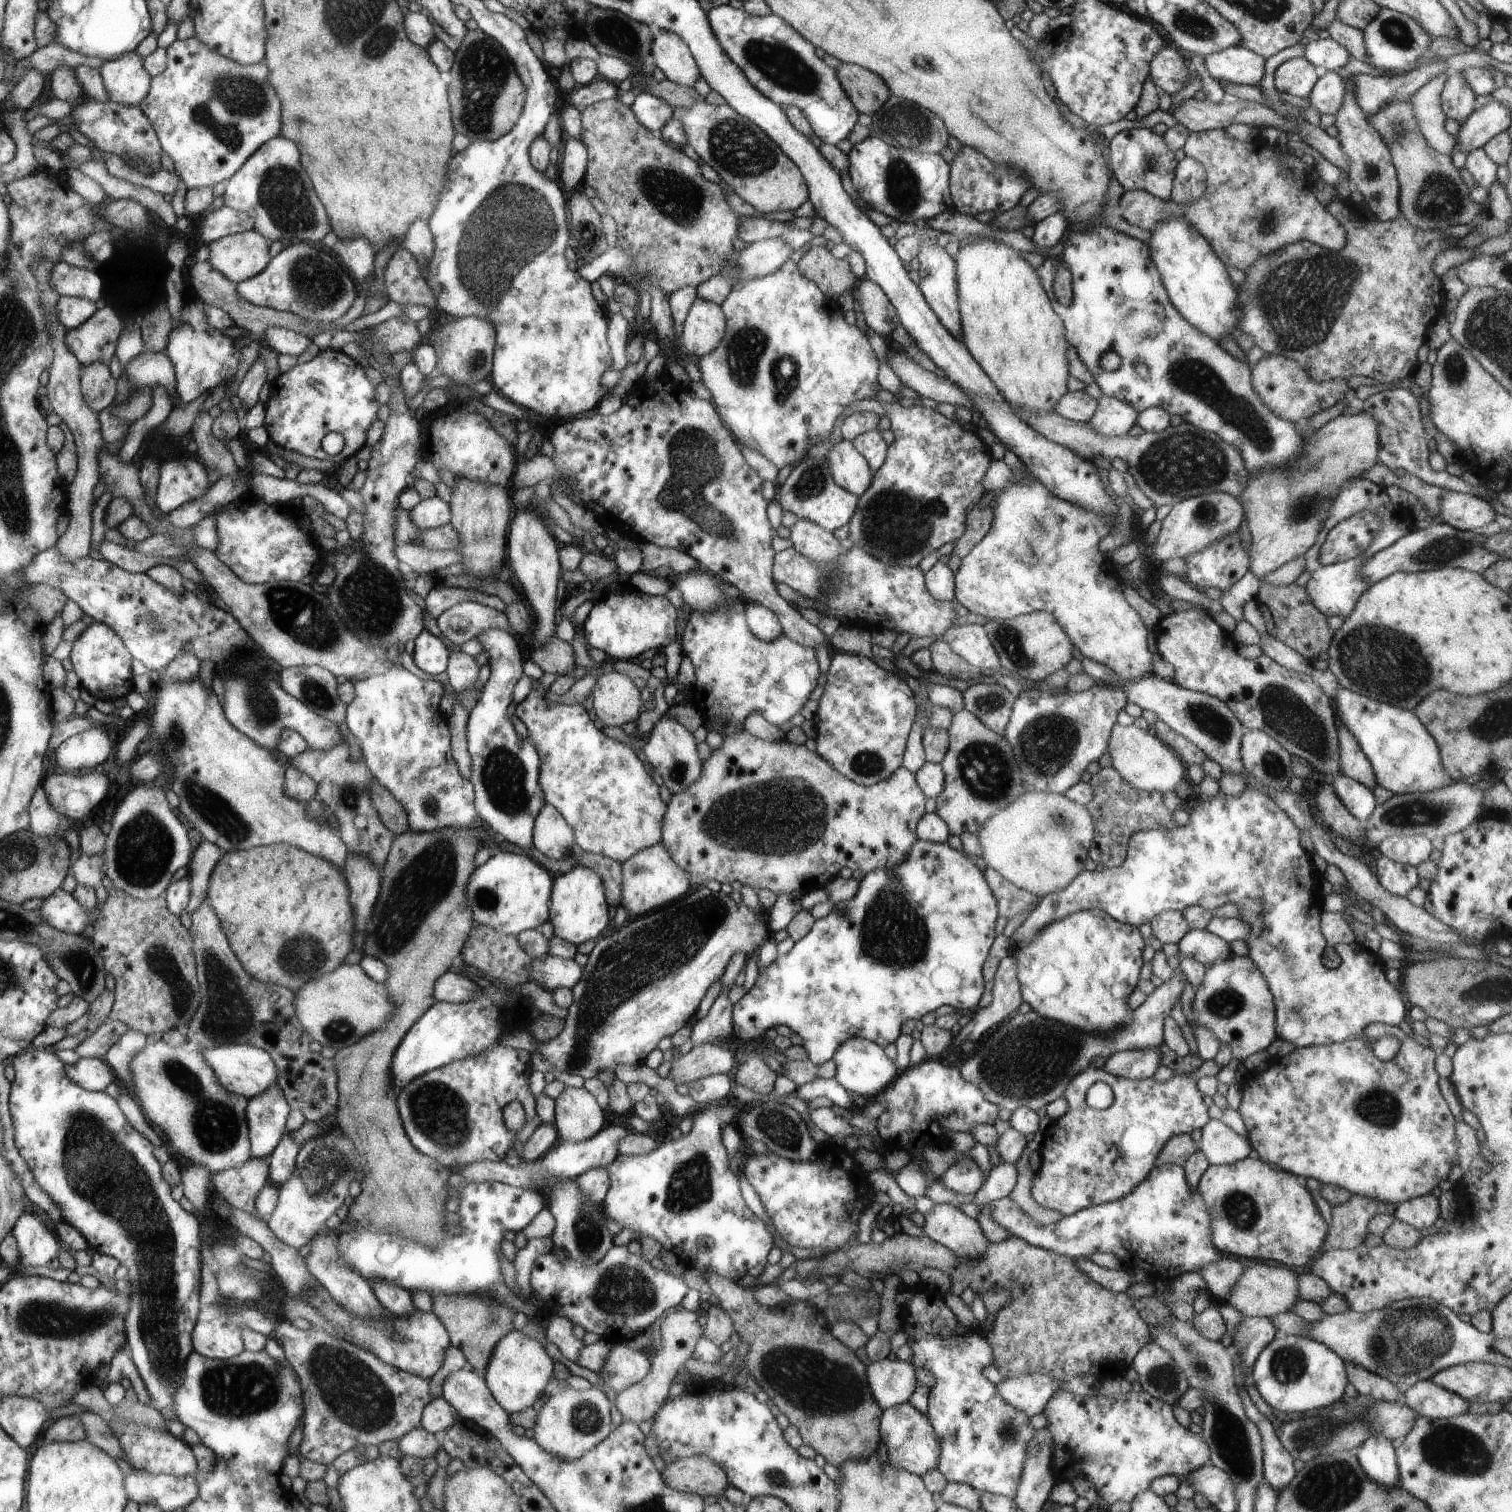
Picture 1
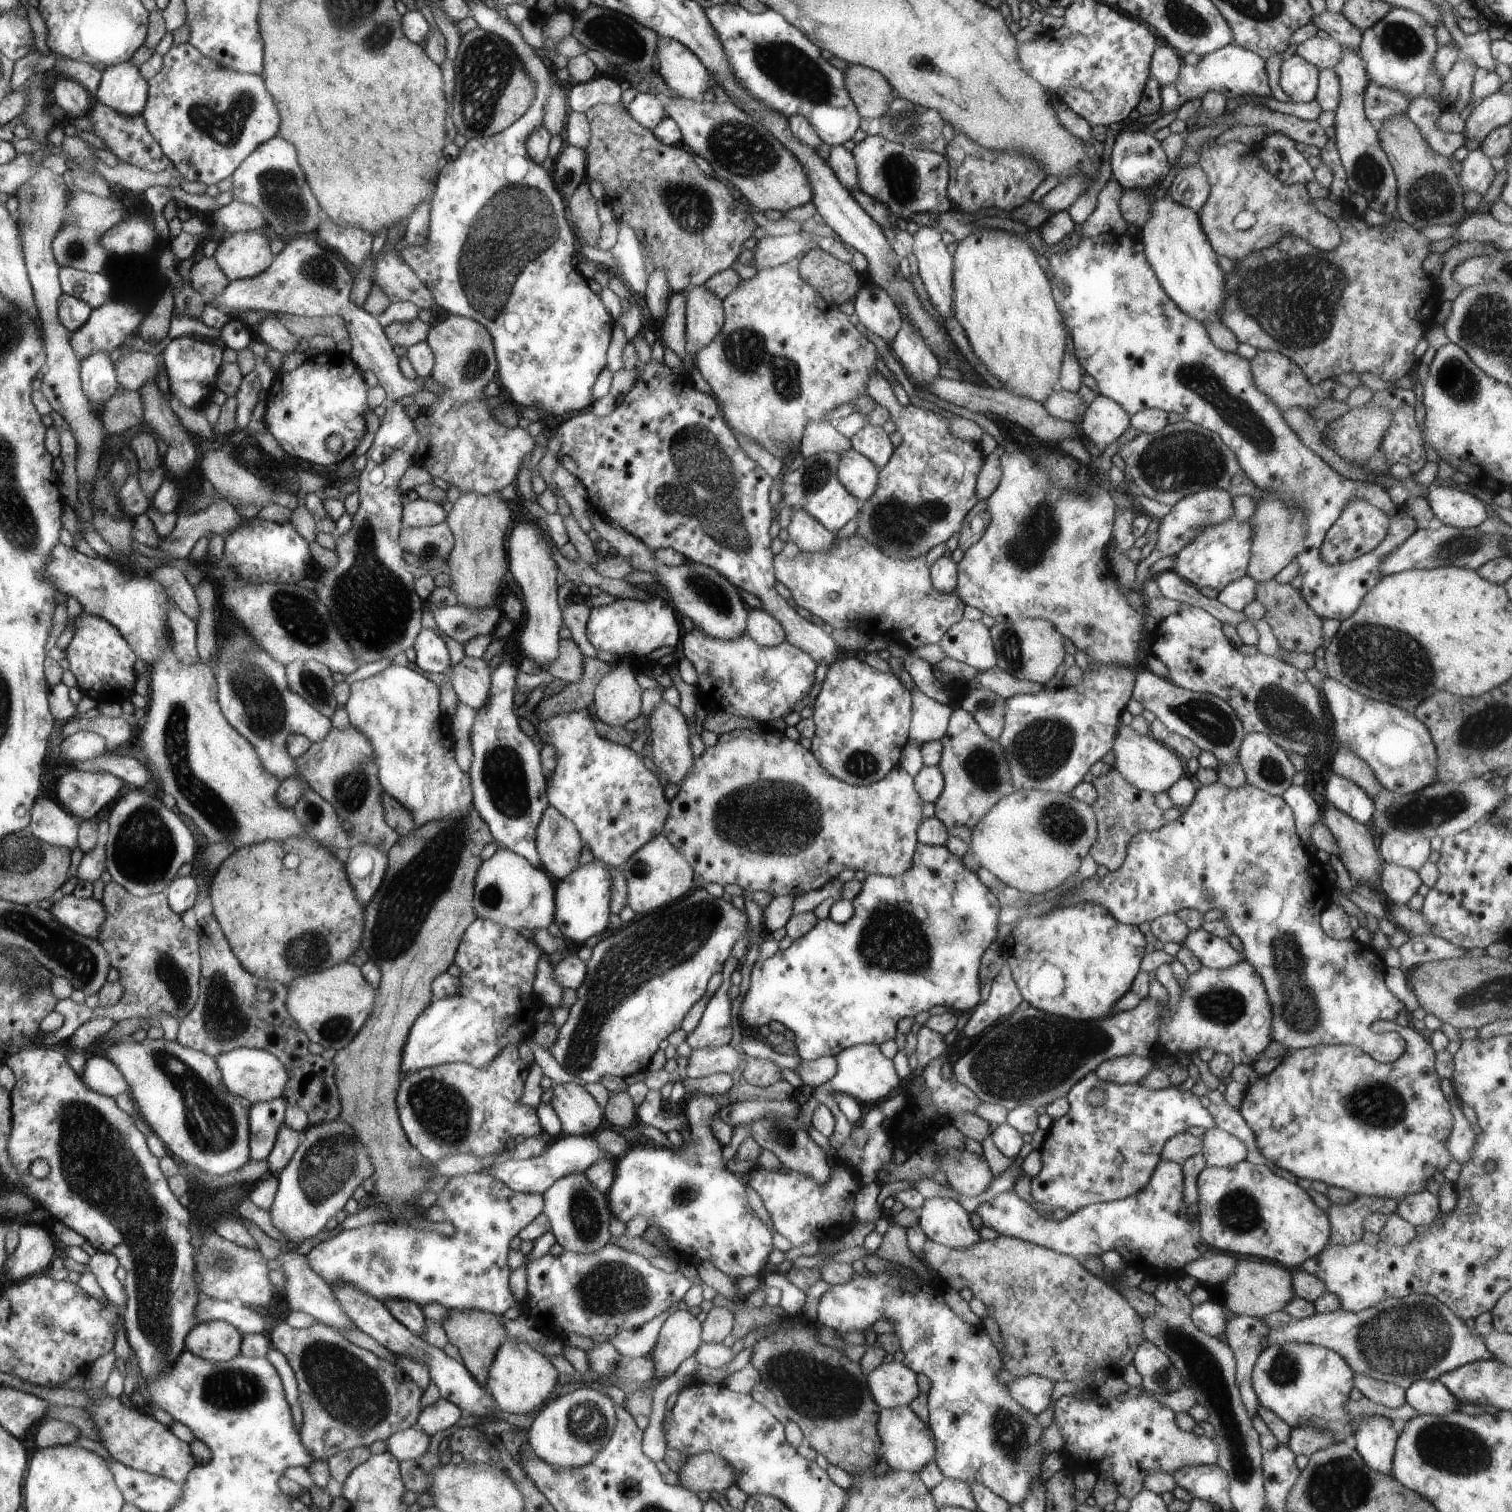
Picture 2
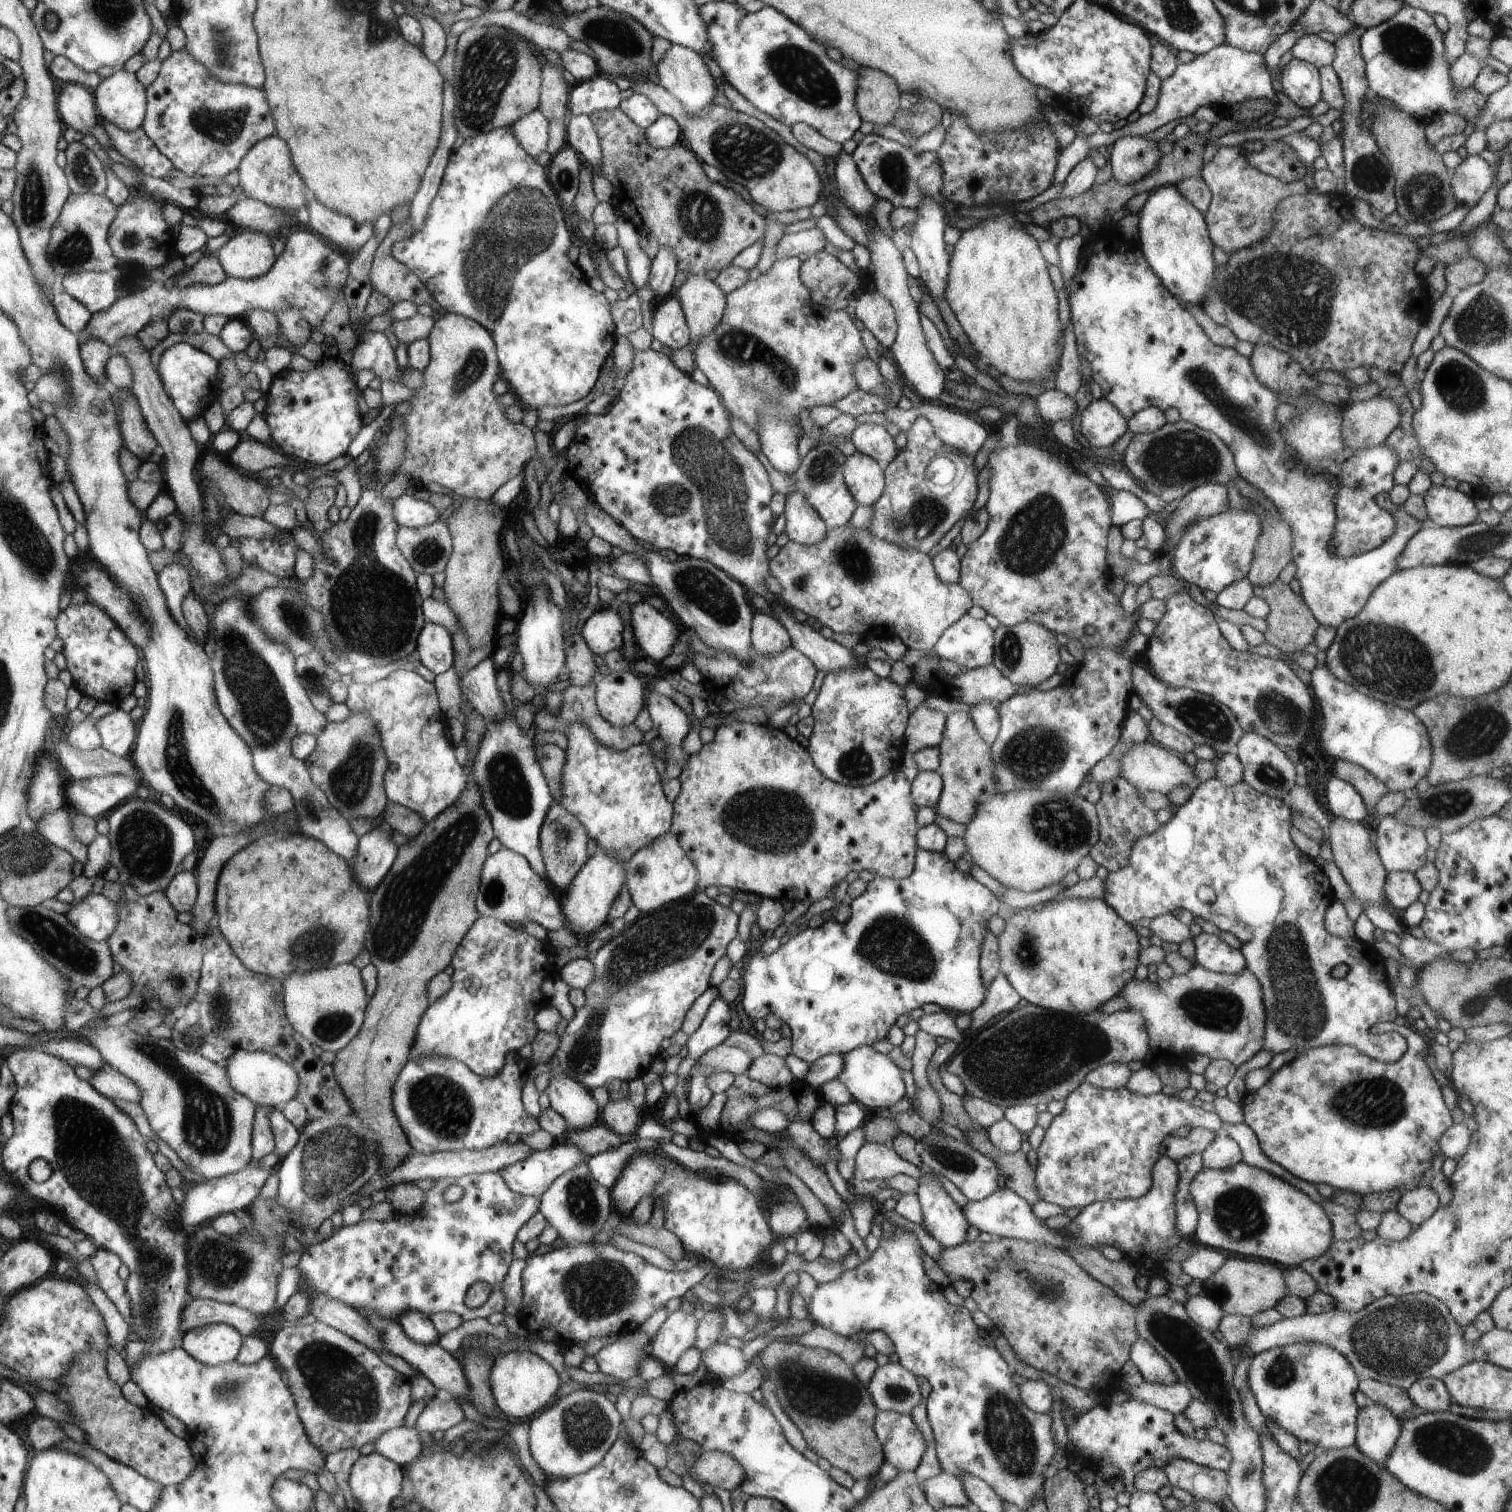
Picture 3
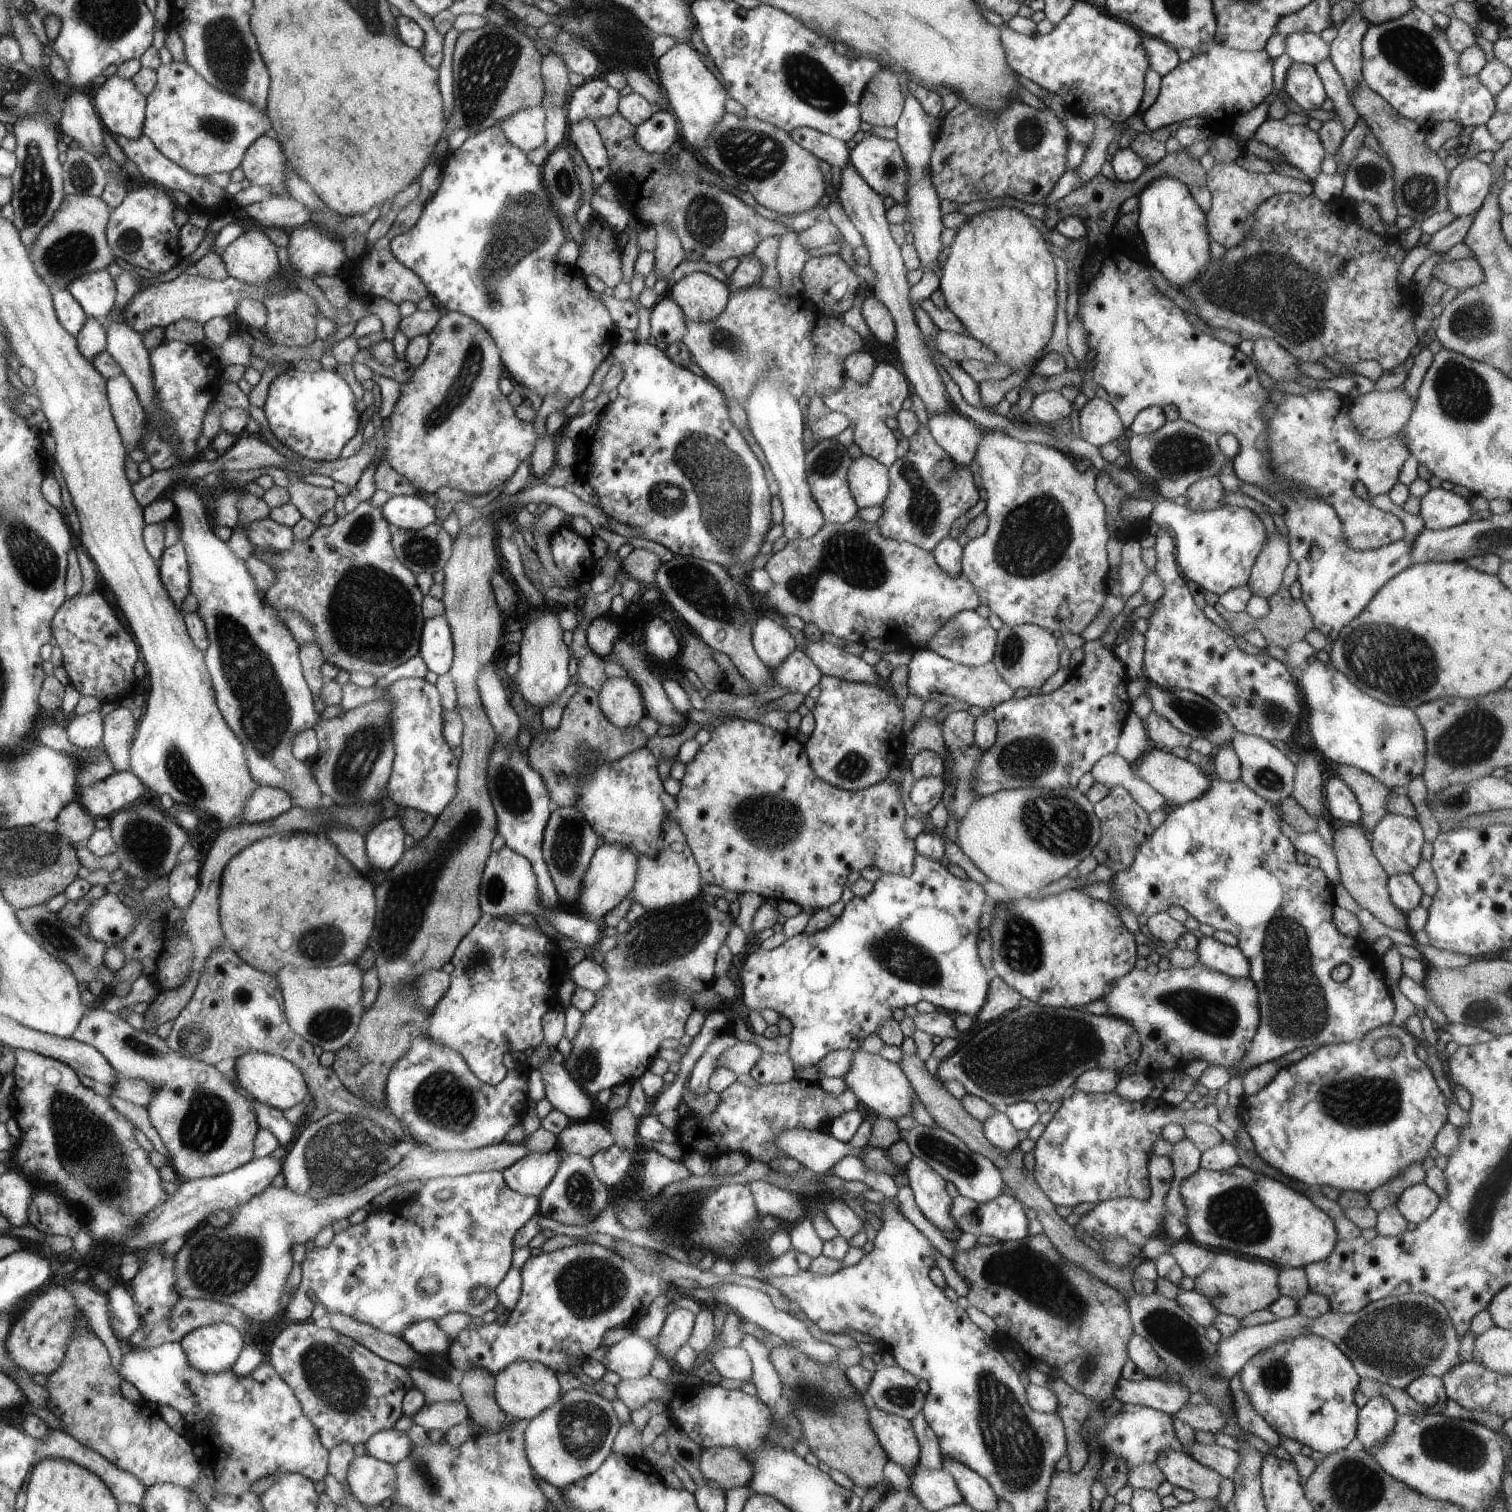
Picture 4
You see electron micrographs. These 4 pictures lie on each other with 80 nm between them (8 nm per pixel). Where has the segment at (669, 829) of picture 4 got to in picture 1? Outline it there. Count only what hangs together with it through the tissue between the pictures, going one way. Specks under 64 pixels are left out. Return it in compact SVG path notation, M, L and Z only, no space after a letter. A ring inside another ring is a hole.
M662 843L638 851L628 861L621 864L621 901L619 906L625 908L631 918L641 917L656 911L664 904L673 904L690 890L692 879L685 870L674 862L669 850Z

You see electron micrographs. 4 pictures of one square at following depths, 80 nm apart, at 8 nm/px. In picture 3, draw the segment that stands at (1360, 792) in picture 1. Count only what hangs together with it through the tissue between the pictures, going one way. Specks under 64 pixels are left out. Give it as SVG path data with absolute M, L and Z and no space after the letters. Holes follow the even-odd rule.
M1336 776L1326 784L1326 804L1335 817L1364 822L1369 810L1362 795L1349 783Z

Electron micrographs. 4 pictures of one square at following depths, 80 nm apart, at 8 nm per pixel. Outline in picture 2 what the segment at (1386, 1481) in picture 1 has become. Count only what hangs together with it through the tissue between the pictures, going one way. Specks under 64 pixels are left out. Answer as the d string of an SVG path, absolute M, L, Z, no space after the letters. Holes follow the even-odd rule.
M1386 1417L1366 1418L1354 1435L1353 1446L1366 1466L1386 1476L1393 1476L1393 1456L1399 1433Z

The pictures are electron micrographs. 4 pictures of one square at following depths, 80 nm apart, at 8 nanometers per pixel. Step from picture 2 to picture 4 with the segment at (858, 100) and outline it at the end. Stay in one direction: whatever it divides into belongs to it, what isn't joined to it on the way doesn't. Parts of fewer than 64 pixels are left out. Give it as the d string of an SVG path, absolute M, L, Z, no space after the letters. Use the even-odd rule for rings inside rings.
M882 70L865 90L859 103L861 122L873 126L895 126L904 112L905 99L899 76L892 70Z

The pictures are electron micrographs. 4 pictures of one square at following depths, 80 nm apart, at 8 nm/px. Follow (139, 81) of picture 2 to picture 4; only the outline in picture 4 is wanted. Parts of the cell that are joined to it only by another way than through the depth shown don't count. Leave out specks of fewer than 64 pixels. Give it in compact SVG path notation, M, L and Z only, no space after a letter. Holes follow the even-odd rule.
M113 75L96 87L91 95L101 122L112 136L129 139L142 136L148 98L132 79Z

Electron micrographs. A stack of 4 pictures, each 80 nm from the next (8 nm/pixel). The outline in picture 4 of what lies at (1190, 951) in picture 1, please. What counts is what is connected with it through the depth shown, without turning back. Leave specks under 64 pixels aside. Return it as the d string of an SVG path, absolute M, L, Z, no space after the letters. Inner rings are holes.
M1204 936L1199 939L1195 953L1198 955L1198 964L1202 963L1212 970L1227 974L1232 978L1244 978L1249 976L1249 960L1244 956L1244 953L1238 946L1231 947L1218 942L1214 937Z

